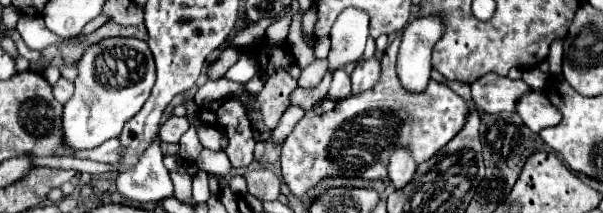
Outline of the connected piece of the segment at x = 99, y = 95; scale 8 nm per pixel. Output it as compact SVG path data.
M132 37L94 43L90 53L82 53L76 69L78 77L74 81L74 95L62 111L62 143L70 151L94 149L112 137L120 137L124 123L142 109L154 87L152 53L146 41Z

